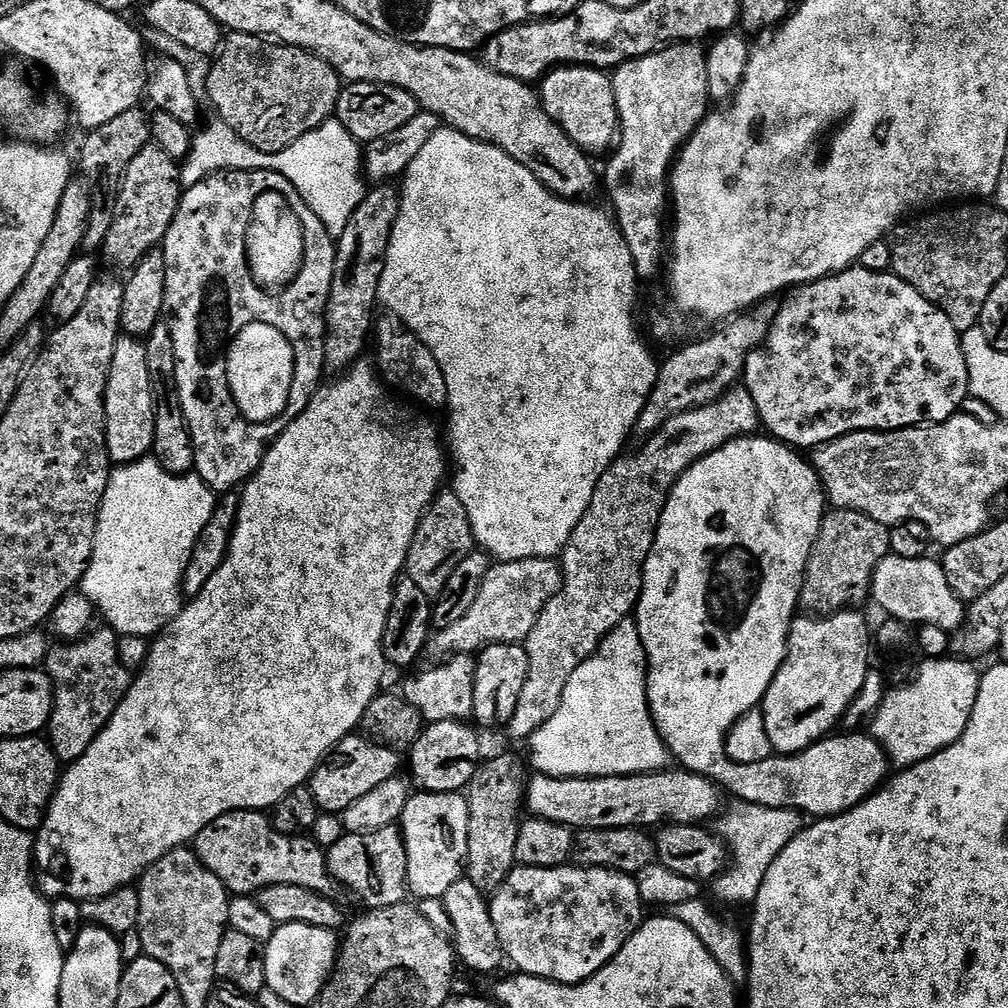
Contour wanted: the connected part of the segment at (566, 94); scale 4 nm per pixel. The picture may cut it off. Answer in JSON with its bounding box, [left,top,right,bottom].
[538,63,620,154]

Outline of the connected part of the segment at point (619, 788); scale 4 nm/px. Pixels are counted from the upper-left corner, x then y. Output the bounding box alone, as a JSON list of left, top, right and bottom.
[526,770,721,830]

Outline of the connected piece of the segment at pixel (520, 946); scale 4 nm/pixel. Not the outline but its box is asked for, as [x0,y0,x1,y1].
[491,864,646,984]

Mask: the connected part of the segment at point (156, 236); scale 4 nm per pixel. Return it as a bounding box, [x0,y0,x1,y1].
[102,143,182,266]

